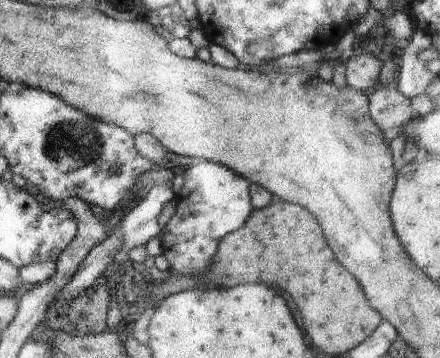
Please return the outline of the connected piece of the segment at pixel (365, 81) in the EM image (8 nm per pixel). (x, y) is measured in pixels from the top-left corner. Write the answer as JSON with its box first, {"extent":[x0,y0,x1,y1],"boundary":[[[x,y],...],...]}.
{"extent":[345,51,382,93],"boundary":[[[365,51],[347,54],[345,56],[347,86],[368,93],[378,86],[382,63],[376,54]]]}

